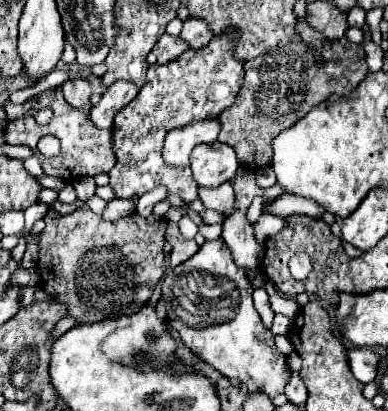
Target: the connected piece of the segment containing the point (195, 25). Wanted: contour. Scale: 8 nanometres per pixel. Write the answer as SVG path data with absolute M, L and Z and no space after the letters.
M194 17L184 21L184 29L180 33L180 39L184 39L192 49L200 49L200 47L208 45L212 37L214 37L214 33L210 31L206 21L194 19Z

